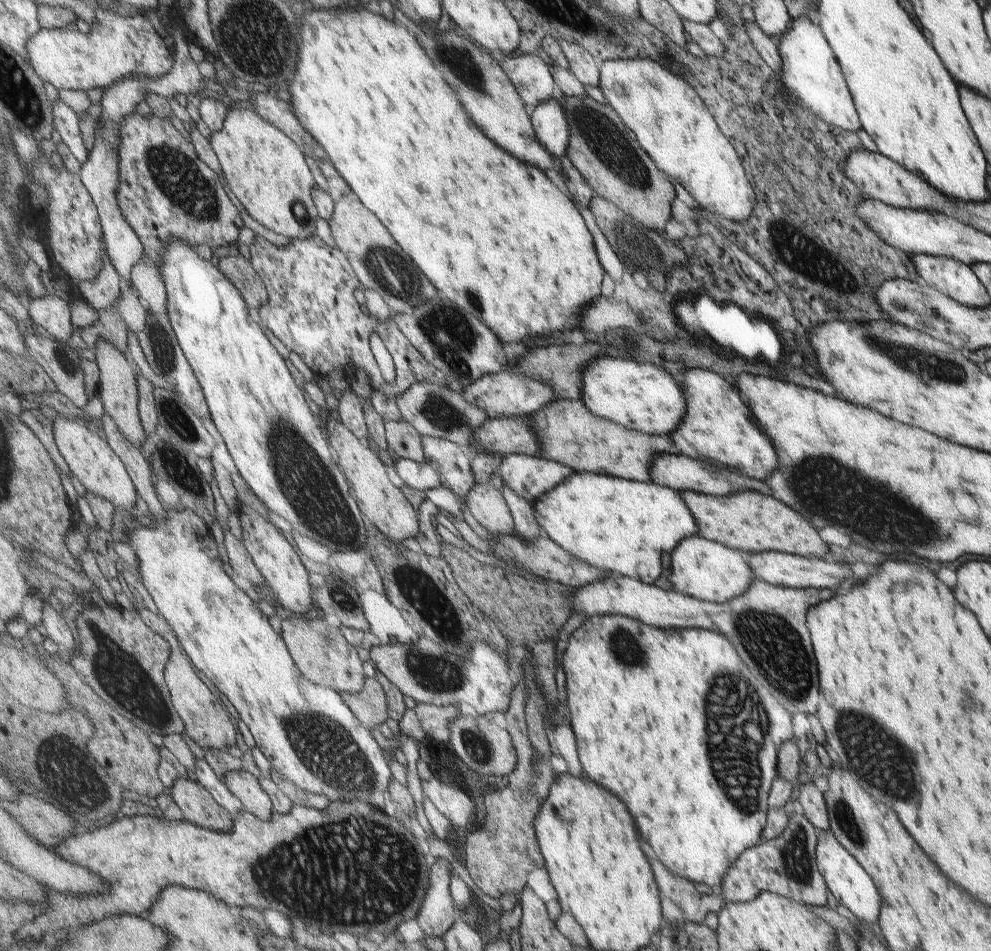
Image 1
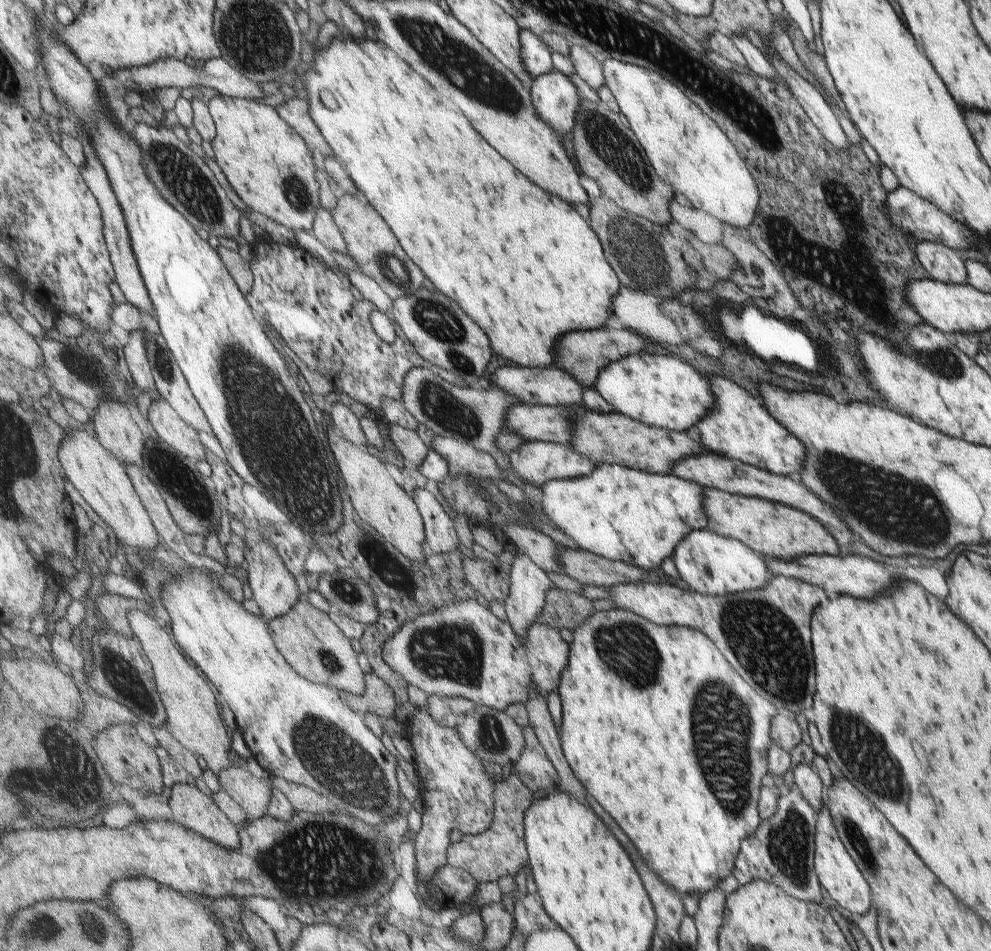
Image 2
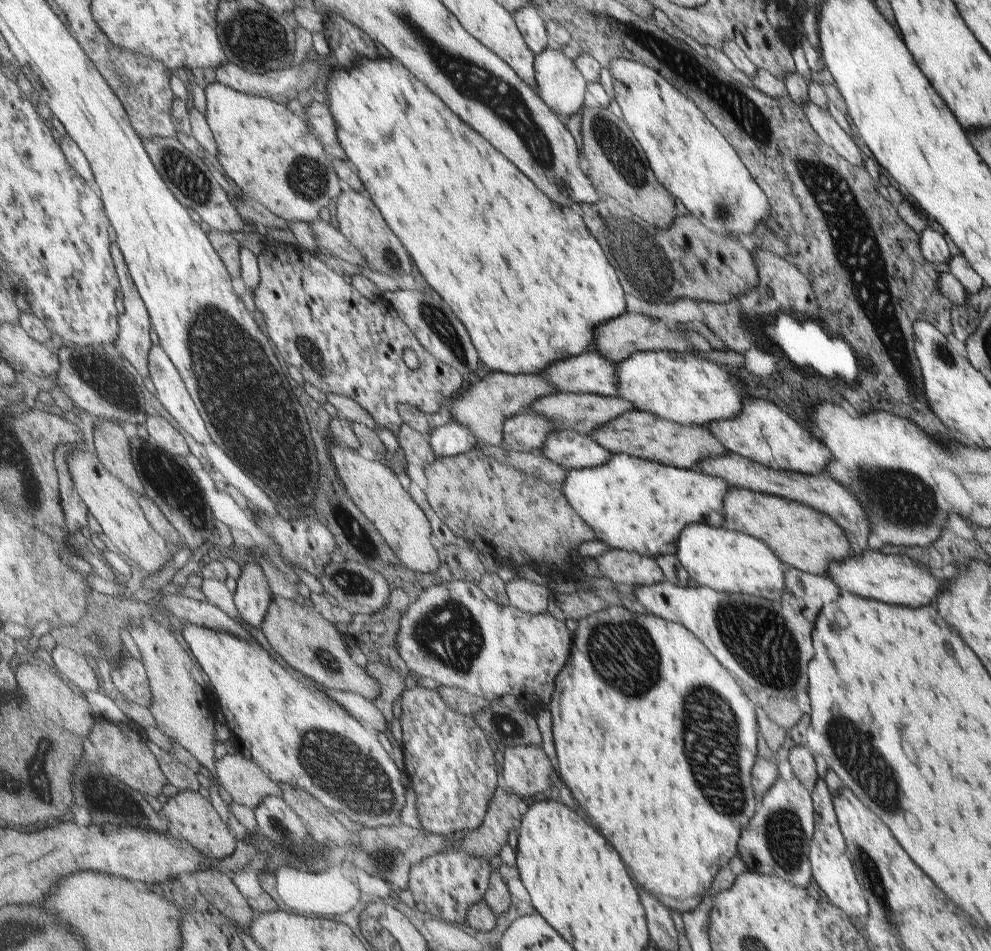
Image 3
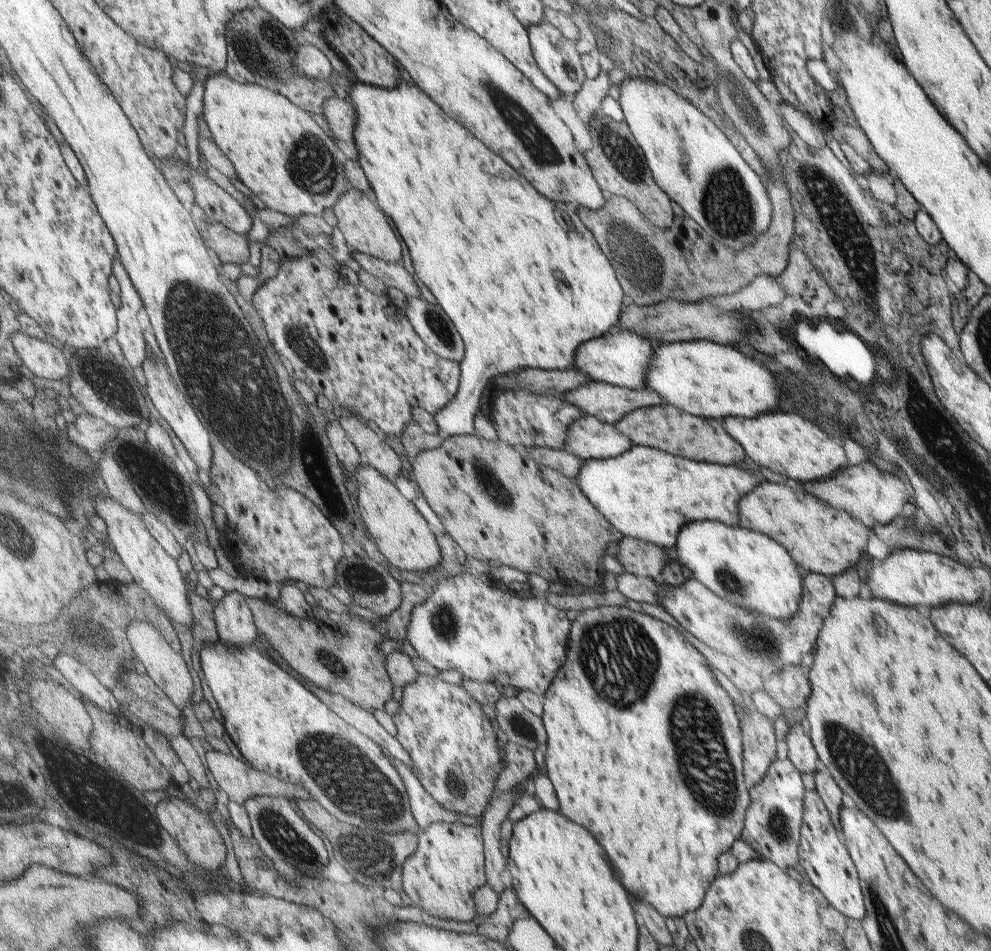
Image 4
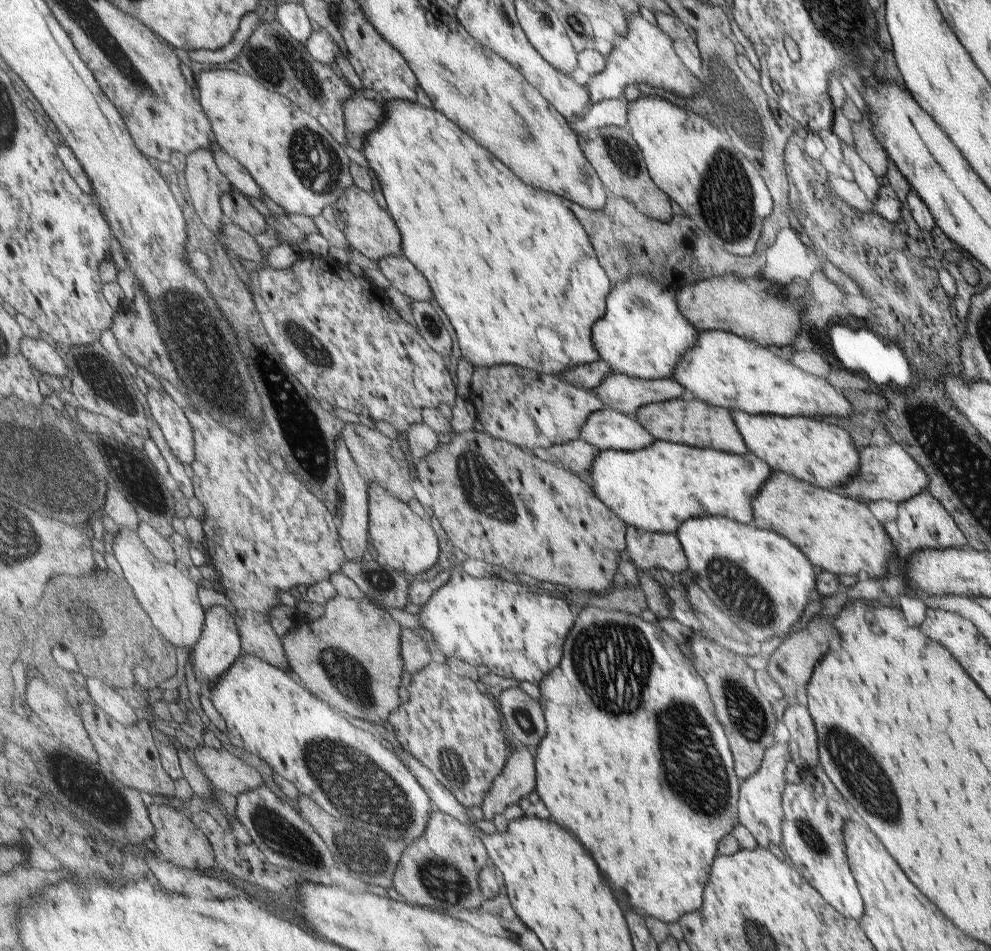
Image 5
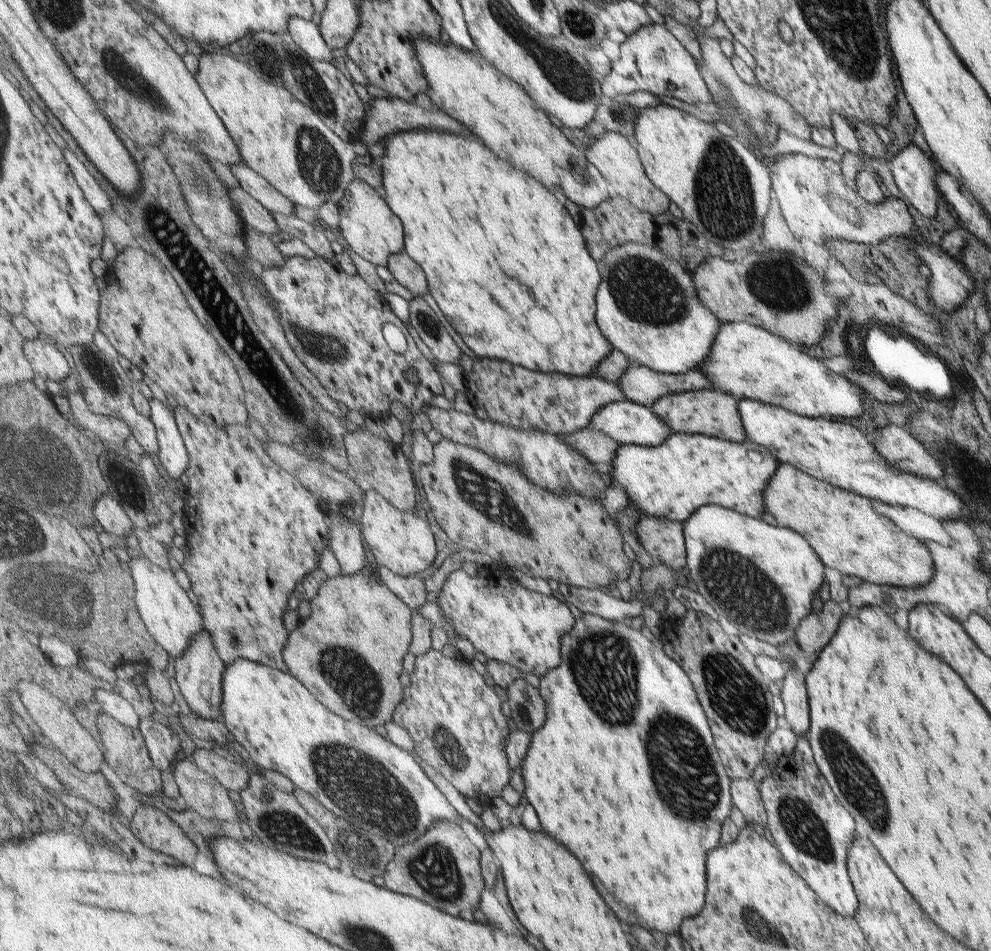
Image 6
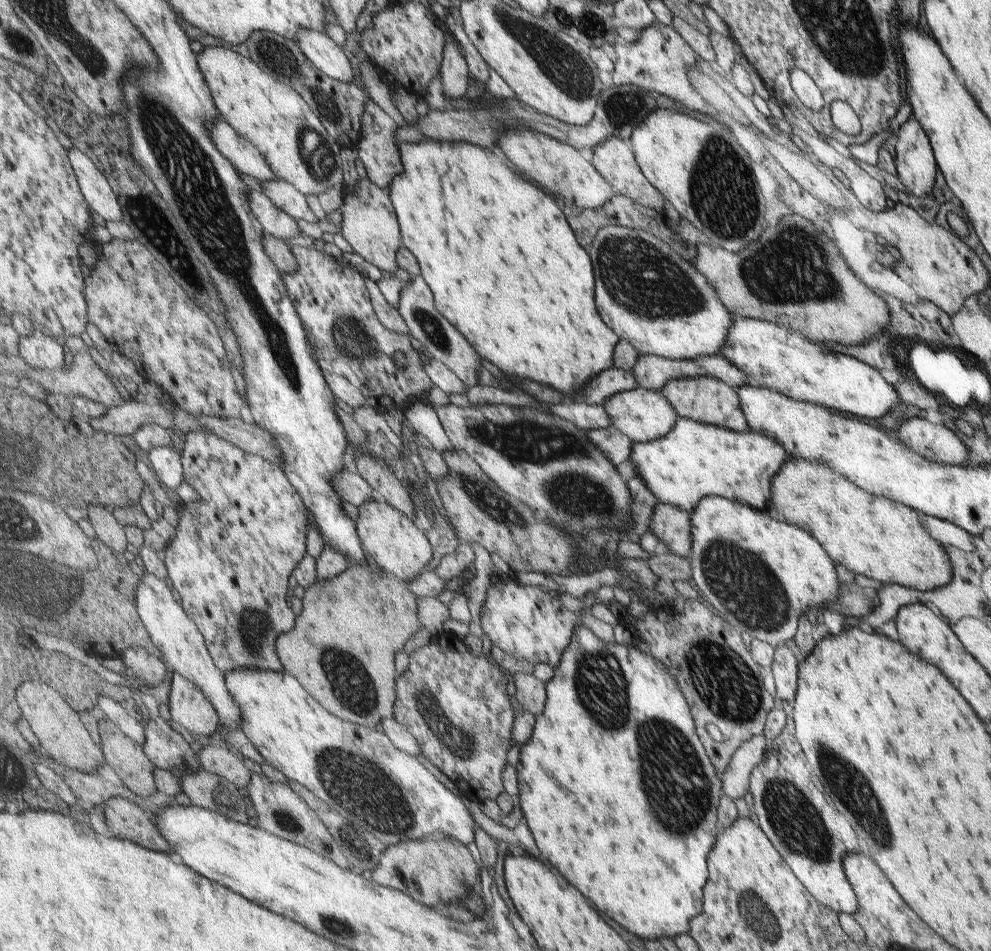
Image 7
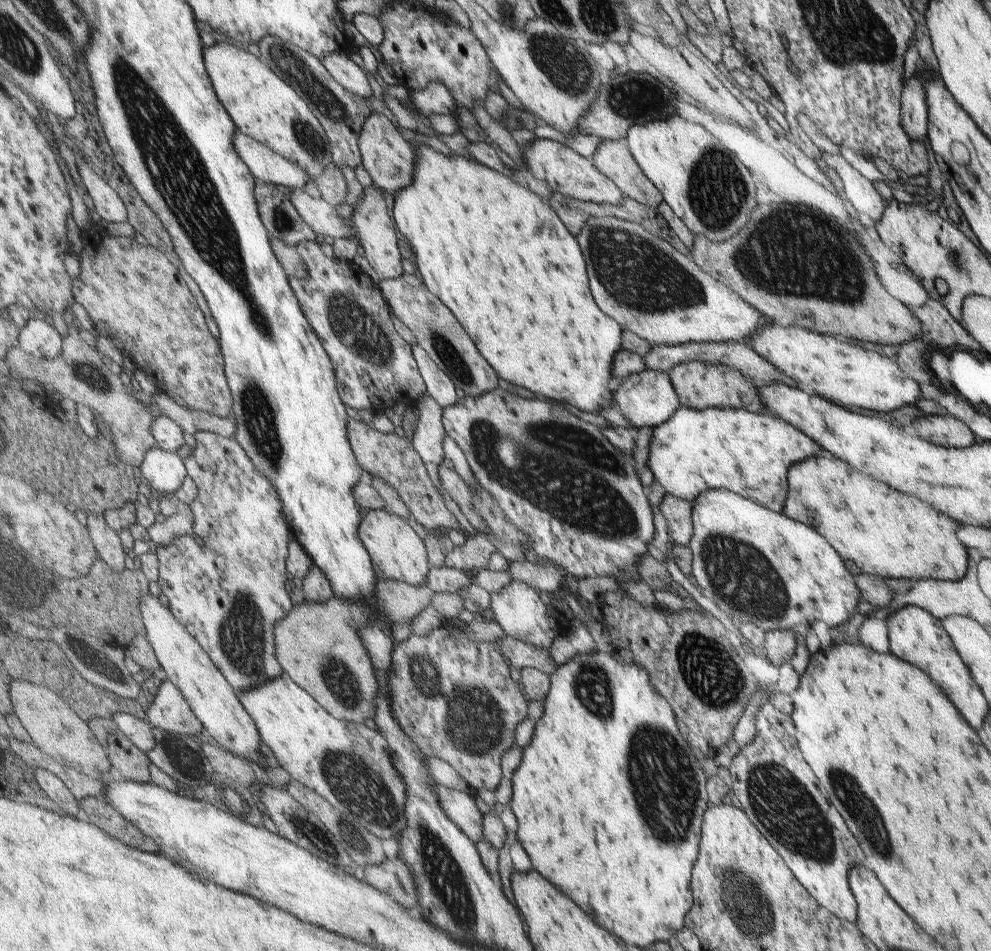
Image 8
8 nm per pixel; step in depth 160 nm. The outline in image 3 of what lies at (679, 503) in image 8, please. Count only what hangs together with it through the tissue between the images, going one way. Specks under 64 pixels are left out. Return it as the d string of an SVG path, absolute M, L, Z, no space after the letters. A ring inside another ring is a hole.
M609 549L595 558L603 576L619 586L652 585L664 580L661 569L651 557L619 549Z

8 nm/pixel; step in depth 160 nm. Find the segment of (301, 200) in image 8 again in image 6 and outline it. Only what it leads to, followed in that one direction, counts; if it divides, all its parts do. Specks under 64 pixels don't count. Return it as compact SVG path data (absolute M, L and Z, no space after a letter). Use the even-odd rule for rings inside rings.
M235 163L229 166L232 174L239 184L253 198L261 201L272 213L291 215L295 210L292 200L289 200L282 192L277 190L262 174L255 172L245 163Z

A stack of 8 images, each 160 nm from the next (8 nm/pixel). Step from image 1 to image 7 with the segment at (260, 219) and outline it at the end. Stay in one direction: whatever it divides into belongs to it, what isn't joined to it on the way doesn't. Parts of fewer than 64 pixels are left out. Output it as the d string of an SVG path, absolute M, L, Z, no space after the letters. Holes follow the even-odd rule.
M204 47L197 55L221 118L264 153L279 179L292 184L305 196L319 196L332 188L347 188L341 167L343 146L329 134L320 116L300 92L265 71L251 58L229 48Z

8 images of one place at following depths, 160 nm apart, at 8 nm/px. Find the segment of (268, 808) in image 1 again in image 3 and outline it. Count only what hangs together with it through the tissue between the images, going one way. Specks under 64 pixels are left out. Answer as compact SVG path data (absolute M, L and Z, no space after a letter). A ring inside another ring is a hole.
M241 752L217 761L218 777L233 801L255 812L270 796L281 797L281 788L257 763Z

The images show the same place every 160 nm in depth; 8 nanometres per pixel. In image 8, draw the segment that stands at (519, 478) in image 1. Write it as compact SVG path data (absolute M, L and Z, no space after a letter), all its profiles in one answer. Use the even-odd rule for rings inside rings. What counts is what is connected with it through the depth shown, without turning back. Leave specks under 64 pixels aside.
M643 370L630 374L626 379L616 381L614 390L614 405L620 408L623 416L629 421L632 434L641 427L653 428L664 423L680 406L668 373Z

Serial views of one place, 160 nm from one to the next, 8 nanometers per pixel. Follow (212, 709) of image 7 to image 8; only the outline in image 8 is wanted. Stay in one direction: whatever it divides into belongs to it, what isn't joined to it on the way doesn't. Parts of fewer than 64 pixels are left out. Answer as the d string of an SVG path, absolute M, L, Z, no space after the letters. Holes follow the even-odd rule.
M169 678L161 684L145 718L153 727L189 737L204 727L184 692Z

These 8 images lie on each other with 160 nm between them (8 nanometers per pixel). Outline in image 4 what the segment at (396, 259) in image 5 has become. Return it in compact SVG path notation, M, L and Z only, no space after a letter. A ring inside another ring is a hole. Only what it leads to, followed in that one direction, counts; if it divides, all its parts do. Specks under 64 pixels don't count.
M355 252L354 259L367 273L379 278L387 287L393 286L407 297L419 298L421 296L417 282L413 280L411 273L407 272L402 264L393 264L359 252Z

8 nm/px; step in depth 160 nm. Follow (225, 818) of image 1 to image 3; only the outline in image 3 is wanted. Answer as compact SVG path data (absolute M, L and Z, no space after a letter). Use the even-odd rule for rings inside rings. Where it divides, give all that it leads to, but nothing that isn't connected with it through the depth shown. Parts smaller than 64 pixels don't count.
M179 790L177 794L167 798L163 812L172 826L180 832L180 836L189 841L198 851L209 859L223 860L237 850L238 840L235 840L229 825L221 818L221 813L203 798L198 791Z

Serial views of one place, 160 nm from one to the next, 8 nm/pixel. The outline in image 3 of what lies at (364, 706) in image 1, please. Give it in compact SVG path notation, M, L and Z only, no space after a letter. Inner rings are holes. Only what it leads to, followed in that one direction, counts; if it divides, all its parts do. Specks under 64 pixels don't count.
M368 662L365 669L366 674L380 684L380 696L373 702L381 708L388 722L393 722L393 716L395 716L391 713L393 704L395 704L395 700L401 699L402 694L406 691L404 677L383 663Z

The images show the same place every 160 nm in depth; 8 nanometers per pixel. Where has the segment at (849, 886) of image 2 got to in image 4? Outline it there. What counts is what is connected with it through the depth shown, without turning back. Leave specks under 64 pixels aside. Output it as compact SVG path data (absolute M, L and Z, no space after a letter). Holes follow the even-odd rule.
M809 789L809 796L805 796L805 804L809 804L809 812L805 812L805 828L800 828L800 836L805 836L805 844L801 844L801 864L799 866L803 868L809 882L820 889L829 904L837 909L837 912L860 921L866 912L856 868L852 860L849 860L843 844L837 840L830 814L816 790Z

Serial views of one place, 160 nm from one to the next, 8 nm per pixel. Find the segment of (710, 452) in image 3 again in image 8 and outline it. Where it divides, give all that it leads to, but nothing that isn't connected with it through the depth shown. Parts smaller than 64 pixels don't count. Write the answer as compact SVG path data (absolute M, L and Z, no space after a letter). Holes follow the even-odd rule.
M689 361L672 366L667 373L681 407L743 409L750 413L761 413L764 410L764 406L758 399L757 383L751 382L728 366Z

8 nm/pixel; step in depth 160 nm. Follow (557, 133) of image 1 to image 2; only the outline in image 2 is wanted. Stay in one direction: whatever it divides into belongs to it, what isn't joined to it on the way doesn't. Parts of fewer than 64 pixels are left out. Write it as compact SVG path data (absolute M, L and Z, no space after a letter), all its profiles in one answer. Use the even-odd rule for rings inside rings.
M553 70L533 80L530 88L537 116L559 135L571 134L583 100L570 76Z

